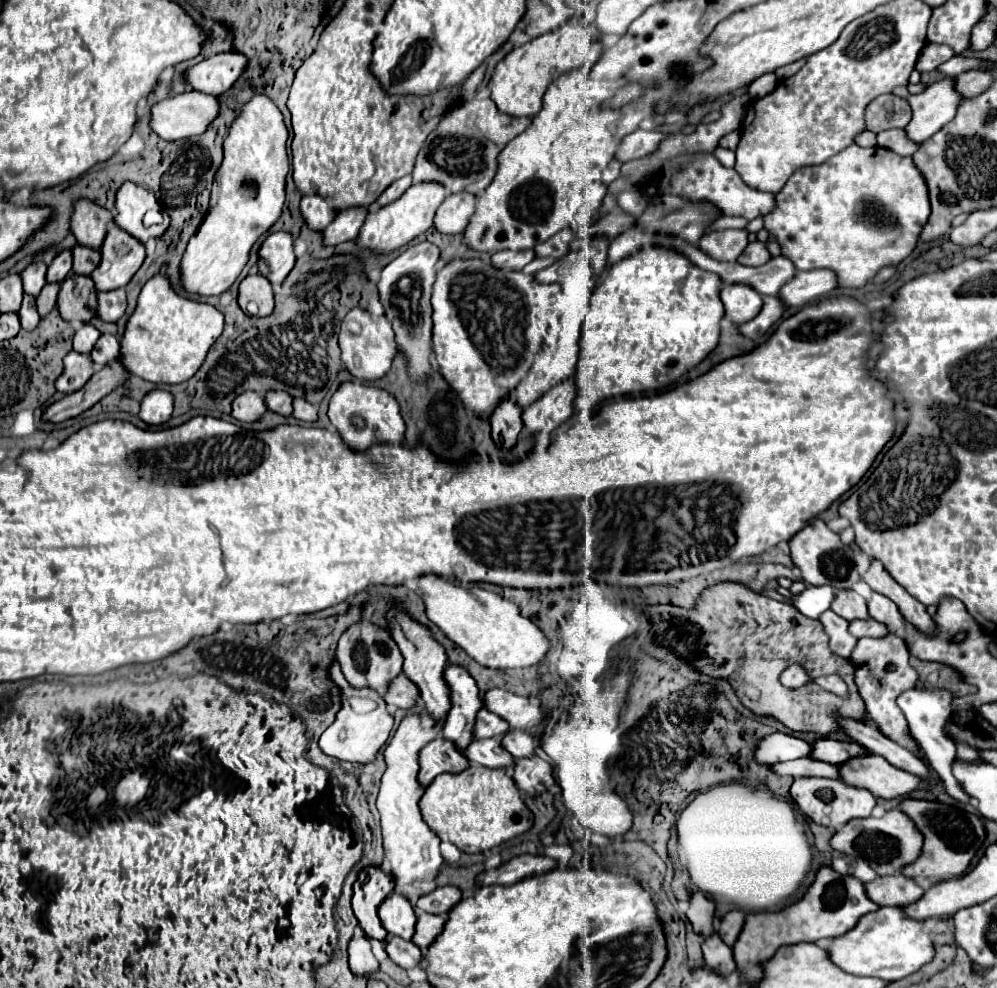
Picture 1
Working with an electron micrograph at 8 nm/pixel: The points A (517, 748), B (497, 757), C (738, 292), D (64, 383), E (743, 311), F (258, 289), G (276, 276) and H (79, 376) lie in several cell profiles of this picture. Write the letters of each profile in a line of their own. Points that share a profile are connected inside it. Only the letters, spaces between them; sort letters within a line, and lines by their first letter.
A
B
C E
D H
F
G

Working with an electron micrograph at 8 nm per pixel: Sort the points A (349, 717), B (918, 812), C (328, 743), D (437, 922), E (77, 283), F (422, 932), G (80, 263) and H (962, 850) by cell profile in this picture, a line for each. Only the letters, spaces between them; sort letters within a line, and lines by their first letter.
A C
B H
D F
E
G

